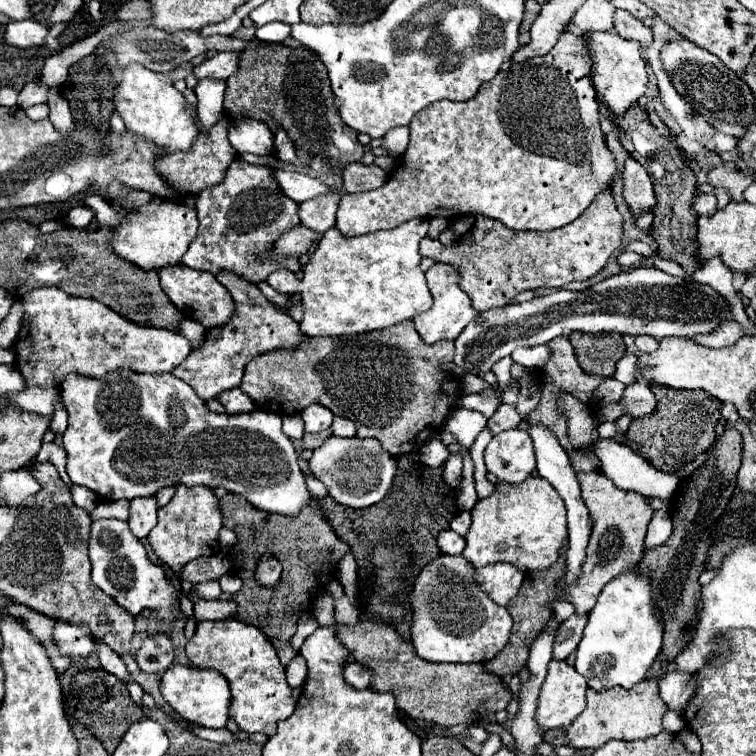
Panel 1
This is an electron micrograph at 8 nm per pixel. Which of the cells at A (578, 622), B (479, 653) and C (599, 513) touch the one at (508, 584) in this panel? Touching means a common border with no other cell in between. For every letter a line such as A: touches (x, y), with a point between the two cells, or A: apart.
A: apart
B: touches (485, 591)
C: apart

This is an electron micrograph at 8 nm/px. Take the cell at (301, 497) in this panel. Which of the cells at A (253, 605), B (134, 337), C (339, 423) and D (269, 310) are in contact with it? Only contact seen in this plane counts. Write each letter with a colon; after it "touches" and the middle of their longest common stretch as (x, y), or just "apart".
A: touches (263, 509)
B: touches (105, 374)
C: apart
D: touches (189, 385)

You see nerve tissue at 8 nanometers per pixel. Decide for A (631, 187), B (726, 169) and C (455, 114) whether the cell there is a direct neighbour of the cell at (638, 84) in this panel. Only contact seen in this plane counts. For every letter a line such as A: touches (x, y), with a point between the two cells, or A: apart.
A: apart
B: apart
C: touches (591, 69)

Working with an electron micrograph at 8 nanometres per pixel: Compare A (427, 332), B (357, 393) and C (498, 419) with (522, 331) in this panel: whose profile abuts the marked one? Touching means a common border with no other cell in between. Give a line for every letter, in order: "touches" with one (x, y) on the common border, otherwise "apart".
A: touches (466, 326)
B: touches (453, 351)
C: apart

